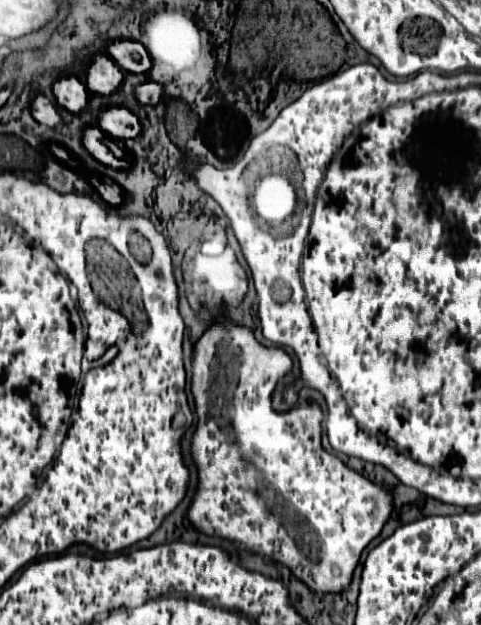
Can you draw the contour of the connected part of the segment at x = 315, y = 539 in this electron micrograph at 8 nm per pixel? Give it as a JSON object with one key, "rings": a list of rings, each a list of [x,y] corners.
{"rings":[[[216,317],[212,321],[212,325],[204,331],[204,335],[194,343],[190,391],[194,395],[194,407],[196,407],[198,423],[196,423],[196,431],[192,435],[192,441],[190,441],[190,453],[192,453],[192,461],[196,463],[196,469],[198,469],[198,485],[196,485],[192,505],[190,505],[188,513],[186,513],[186,517],[204,535],[210,535],[210,537],[218,535],[222,539],[242,543],[248,551],[260,553],[260,555],[268,557],[270,561],[286,565],[298,577],[302,575],[302,583],[308,585],[308,589],[314,591],[314,593],[342,593],[352,583],[352,575],[354,575],[354,569],[358,565],[358,559],[360,559],[364,547],[374,537],[380,535],[384,523],[388,521],[388,517],[392,513],[392,493],[384,485],[376,485],[370,479],[362,477],[358,471],[346,467],[336,455],[328,453],[322,447],[322,407],[316,401],[300,401],[298,405],[294,405],[290,411],[284,411],[284,413],[278,413],[278,411],[272,409],[272,393],[276,391],[278,383],[290,371],[292,371],[292,359],[284,349],[264,347],[262,343],[256,341],[250,327],[238,325],[238,323],[234,323],[230,319],[224,319],[224,317]]]}

